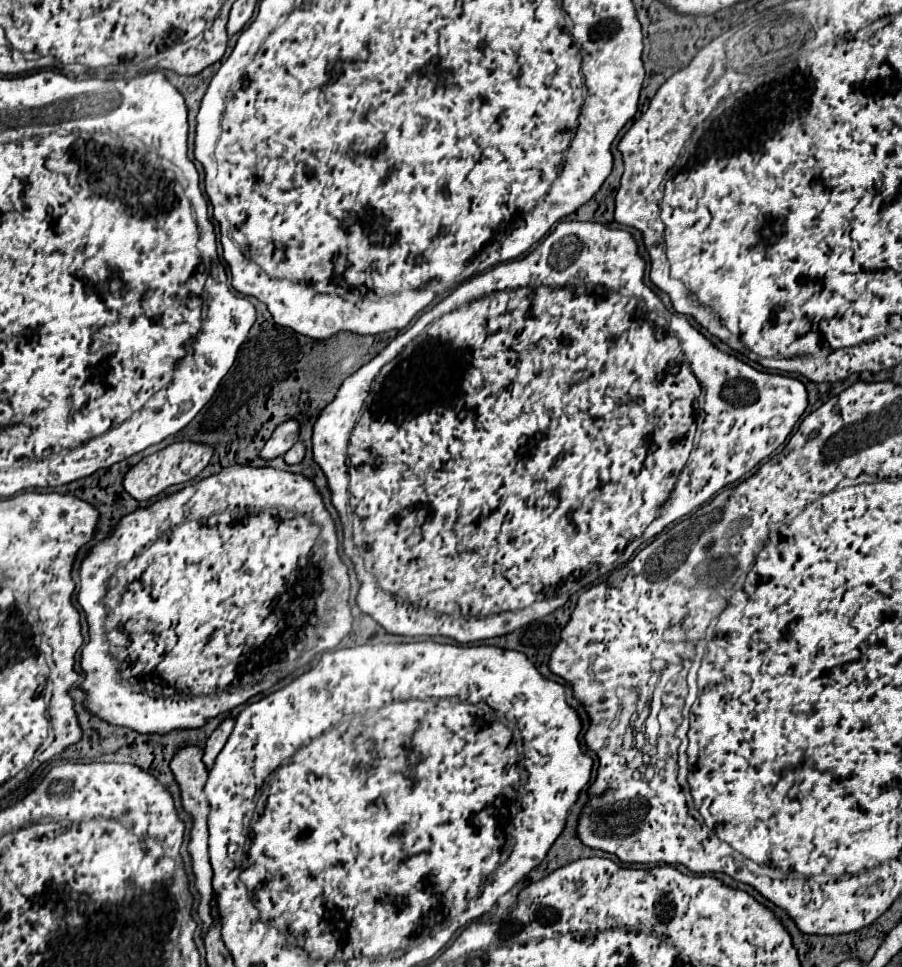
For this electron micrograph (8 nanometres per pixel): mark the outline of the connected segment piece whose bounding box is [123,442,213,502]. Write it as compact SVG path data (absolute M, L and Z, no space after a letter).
M193 442L171 444L165 450L149 456L149 458L143 458L135 468L131 468L123 480L123 486L135 500L147 502L173 484L183 484L183 482L193 480L209 464L211 456L213 456L213 448L203 446L203 444L193 444Z

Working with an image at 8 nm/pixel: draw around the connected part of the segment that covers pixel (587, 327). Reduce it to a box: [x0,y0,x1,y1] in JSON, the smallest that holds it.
[313,222,807,644]

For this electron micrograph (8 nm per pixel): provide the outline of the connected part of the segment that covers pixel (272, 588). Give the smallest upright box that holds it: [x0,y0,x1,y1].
[79,466,353,734]

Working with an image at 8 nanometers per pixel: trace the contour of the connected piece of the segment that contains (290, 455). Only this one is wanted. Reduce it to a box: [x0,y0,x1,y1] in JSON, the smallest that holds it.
[283,442,305,466]

